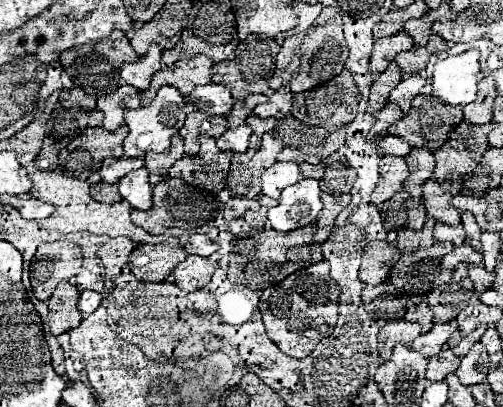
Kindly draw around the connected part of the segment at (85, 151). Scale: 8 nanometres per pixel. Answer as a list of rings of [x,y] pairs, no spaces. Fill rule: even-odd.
[[[87,126],[71,138],[71,142],[59,150],[59,166],[75,178],[85,180],[91,172],[101,168],[105,158],[123,156],[123,138],[127,136],[127,126],[119,126],[113,132],[107,132],[101,126]]]

